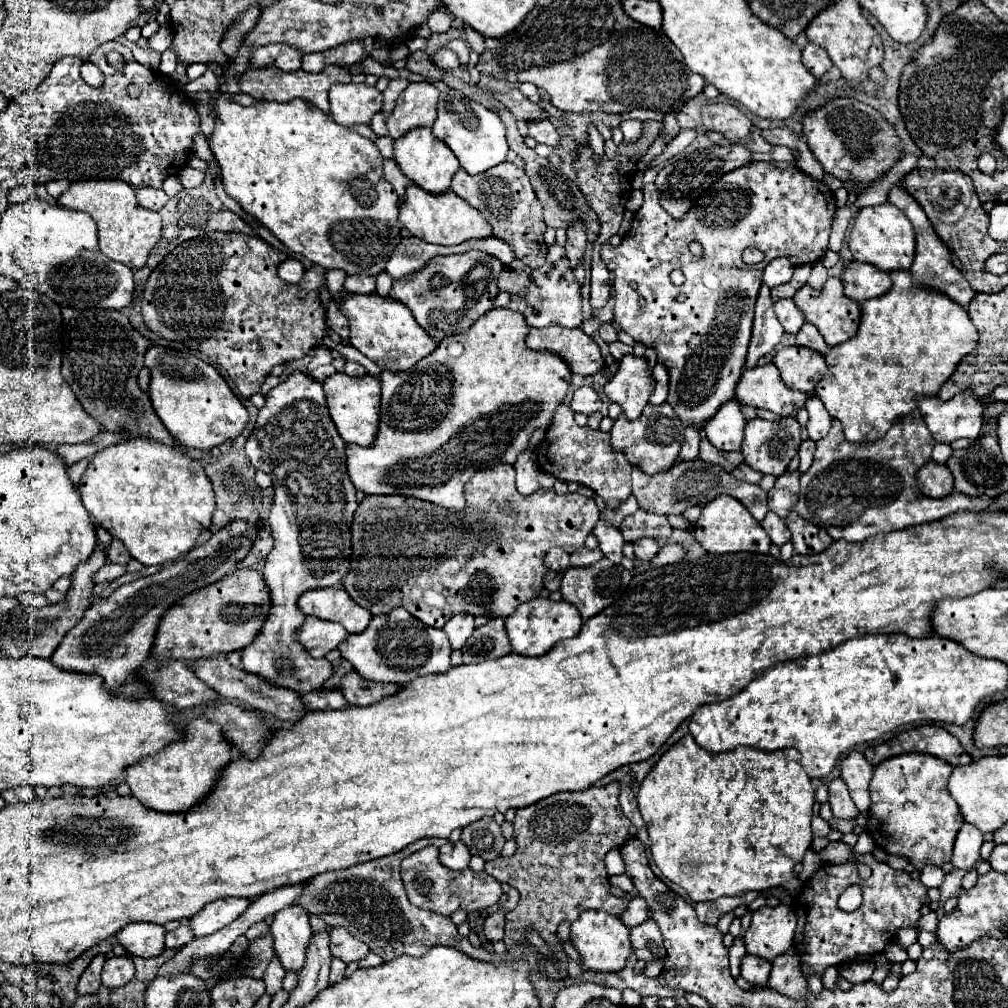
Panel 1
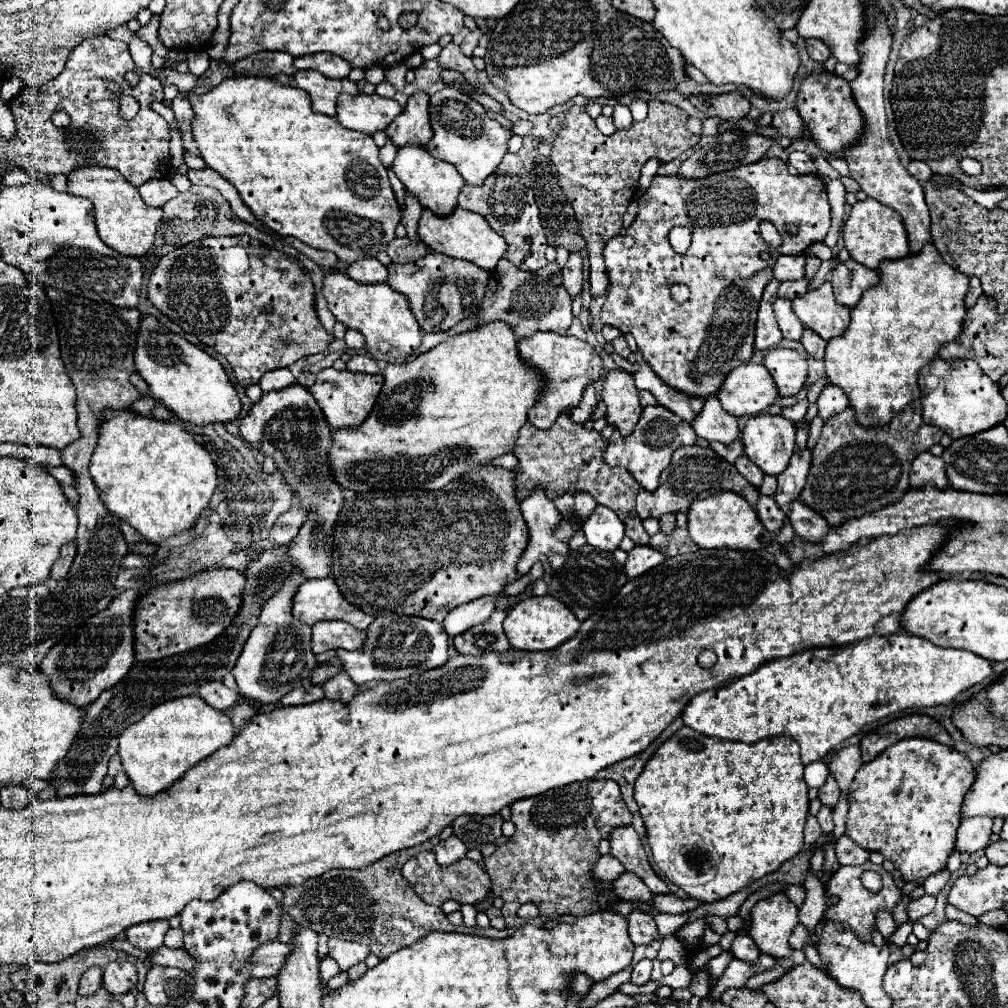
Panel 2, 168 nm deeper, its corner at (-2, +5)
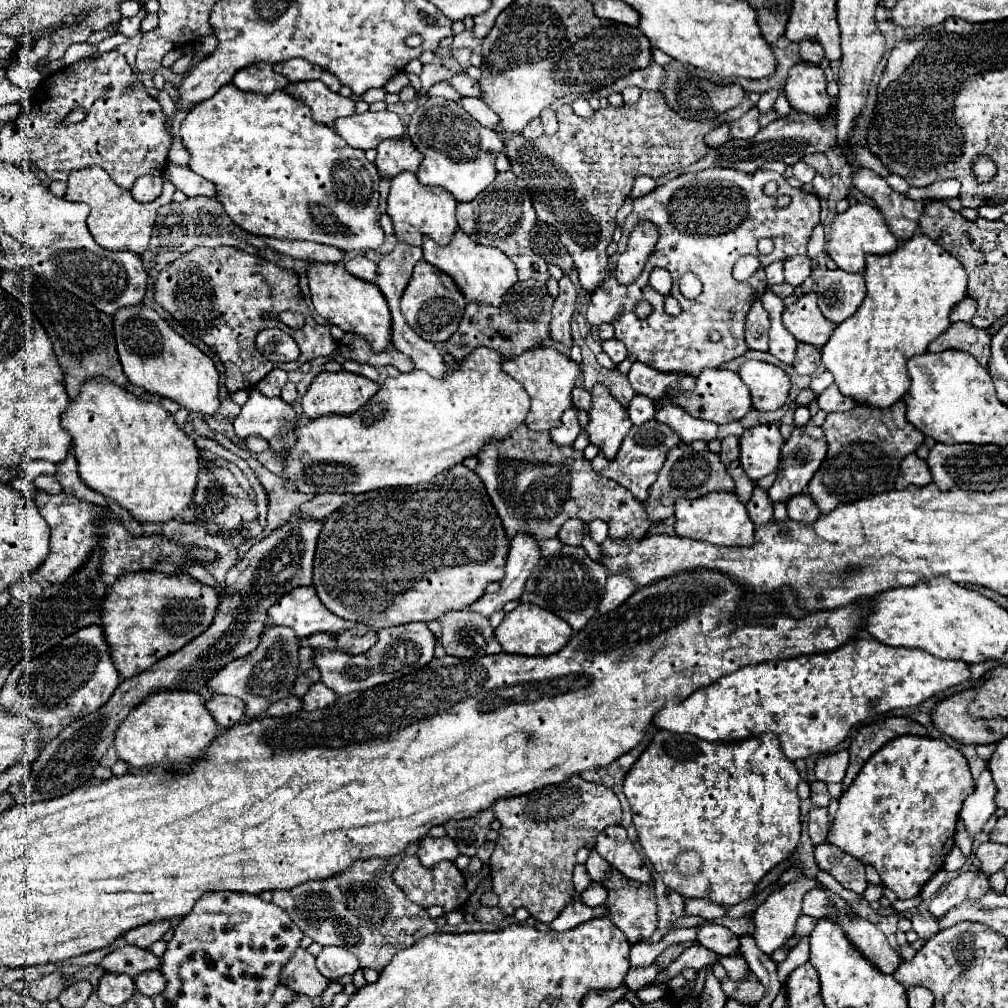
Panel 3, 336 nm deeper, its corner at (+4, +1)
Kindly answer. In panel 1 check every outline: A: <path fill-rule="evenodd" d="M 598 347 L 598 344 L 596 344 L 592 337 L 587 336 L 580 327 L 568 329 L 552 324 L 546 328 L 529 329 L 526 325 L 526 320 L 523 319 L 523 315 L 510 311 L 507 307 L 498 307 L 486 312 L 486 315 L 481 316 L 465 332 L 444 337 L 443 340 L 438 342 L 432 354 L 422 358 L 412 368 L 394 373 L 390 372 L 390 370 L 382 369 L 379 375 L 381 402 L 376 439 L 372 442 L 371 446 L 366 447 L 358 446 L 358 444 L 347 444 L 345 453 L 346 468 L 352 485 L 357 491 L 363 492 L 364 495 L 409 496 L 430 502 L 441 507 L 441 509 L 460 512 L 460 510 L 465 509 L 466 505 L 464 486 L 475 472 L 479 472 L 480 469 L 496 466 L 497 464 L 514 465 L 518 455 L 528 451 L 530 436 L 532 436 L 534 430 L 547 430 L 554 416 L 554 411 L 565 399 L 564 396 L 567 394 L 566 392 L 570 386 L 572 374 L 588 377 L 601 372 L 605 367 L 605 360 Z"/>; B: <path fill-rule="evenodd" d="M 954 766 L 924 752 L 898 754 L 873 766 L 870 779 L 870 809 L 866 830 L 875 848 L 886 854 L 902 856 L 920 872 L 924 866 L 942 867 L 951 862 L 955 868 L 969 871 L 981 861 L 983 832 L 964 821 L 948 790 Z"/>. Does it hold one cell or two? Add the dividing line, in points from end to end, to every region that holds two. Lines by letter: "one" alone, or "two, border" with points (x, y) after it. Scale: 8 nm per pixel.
A: two, border (529, 329), (524, 342), (531, 349), (552, 351), (573, 373)
B: two, border (964, 821), (955, 836), (951, 861)

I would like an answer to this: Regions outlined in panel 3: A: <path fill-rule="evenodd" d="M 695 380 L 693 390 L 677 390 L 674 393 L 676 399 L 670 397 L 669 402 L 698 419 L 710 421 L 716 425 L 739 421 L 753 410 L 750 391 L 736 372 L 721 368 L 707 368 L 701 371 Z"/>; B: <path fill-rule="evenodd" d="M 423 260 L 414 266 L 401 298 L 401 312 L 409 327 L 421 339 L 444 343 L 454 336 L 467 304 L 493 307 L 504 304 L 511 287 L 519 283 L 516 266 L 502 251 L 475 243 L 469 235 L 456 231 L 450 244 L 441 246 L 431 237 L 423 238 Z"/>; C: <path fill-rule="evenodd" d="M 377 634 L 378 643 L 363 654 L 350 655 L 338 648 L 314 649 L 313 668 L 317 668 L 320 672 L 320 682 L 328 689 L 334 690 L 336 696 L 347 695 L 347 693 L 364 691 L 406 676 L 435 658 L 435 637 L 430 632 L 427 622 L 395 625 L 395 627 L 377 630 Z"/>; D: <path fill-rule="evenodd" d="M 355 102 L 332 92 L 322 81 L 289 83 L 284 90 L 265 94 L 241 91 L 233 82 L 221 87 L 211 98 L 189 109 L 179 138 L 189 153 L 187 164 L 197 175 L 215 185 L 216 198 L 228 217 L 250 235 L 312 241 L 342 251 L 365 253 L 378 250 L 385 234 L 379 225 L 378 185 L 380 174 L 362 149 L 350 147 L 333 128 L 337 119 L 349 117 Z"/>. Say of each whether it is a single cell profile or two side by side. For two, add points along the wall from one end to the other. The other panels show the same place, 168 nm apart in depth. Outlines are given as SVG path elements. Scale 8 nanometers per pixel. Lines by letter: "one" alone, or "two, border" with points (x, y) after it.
A: one
B: two, border (423, 260), (425, 259), (436, 266), (451, 278), (466, 304)
C: one
D: two, border (283, 90), (305, 104), (310, 110), (310, 115), (315, 120), (332, 128)

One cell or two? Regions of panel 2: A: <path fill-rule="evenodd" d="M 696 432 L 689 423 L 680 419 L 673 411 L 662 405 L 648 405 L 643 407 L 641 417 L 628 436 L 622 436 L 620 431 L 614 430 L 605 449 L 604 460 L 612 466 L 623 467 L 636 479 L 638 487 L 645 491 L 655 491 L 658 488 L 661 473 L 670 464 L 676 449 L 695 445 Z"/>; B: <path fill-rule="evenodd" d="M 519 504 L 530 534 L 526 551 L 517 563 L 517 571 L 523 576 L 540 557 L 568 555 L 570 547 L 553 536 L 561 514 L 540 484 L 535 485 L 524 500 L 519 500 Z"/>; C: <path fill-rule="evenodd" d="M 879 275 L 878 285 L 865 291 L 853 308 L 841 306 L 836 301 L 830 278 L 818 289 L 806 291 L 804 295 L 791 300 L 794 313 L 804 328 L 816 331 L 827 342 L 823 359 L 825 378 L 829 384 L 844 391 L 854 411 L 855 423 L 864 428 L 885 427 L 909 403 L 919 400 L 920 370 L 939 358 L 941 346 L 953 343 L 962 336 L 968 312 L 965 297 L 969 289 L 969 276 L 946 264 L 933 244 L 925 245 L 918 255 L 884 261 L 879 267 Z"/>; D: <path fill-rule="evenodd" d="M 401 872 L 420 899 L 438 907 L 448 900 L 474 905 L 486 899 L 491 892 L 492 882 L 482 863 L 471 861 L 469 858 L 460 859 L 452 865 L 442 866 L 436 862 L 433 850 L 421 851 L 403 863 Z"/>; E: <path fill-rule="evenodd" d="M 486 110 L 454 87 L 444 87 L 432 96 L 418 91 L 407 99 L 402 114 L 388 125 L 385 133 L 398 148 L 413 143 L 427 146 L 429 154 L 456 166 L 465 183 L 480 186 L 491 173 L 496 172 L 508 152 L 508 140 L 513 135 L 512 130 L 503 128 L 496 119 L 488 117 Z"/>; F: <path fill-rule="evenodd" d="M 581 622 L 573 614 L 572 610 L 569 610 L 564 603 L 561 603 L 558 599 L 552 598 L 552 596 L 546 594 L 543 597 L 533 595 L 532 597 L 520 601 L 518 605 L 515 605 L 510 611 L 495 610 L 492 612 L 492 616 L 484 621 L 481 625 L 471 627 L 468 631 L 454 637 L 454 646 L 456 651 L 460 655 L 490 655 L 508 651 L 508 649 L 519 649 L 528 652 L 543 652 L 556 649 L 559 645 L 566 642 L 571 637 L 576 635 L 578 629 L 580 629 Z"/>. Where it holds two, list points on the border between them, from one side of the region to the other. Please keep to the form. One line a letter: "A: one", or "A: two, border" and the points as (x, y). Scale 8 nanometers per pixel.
A: one
B: one
C: two, border (851, 308), (849, 324), (845, 330), (826, 341)
D: one
E: two, border (431, 96), (428, 99), (428, 121), (431, 126), (432, 136), (427, 145)
F: two, border (507, 611), (502, 621), (502, 628), (511, 647)

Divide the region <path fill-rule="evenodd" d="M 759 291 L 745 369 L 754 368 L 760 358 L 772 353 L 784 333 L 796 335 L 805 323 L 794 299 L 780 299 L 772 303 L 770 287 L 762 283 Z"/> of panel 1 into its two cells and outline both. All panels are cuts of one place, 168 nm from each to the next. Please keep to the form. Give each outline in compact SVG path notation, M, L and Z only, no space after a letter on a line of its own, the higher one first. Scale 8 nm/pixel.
M762 283L758 293L753 318L753 330L748 345L745 369L754 368L760 358L772 353L780 343L784 330L775 316L771 288Z
M780 299L773 303L773 310L775 316L778 317L778 321L784 330L784 333L794 334L802 329L802 325L805 323L802 312L794 304L794 299Z

